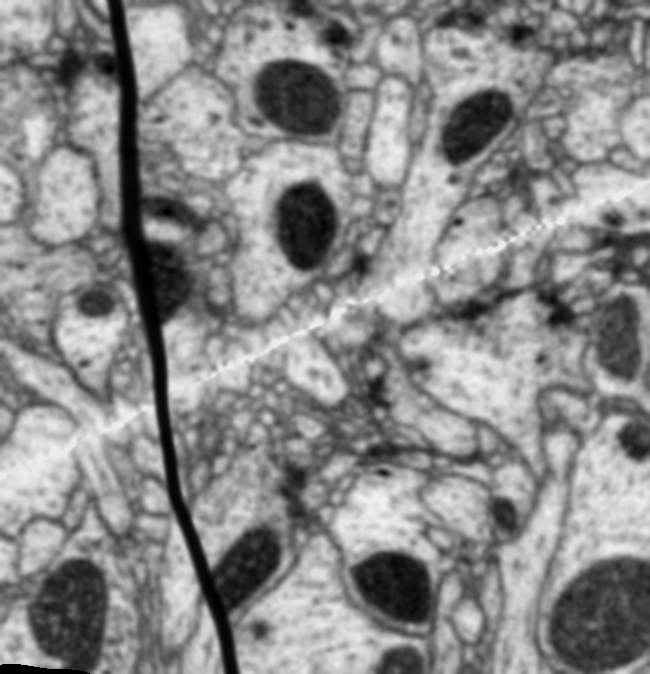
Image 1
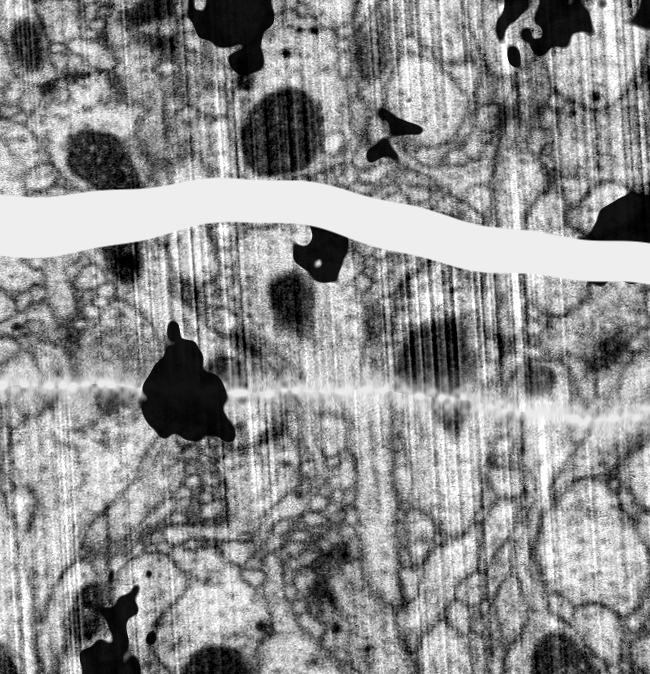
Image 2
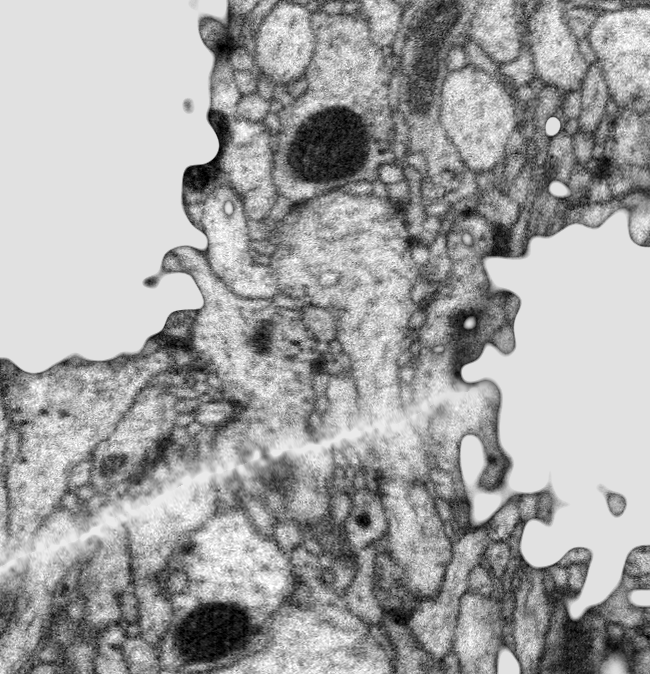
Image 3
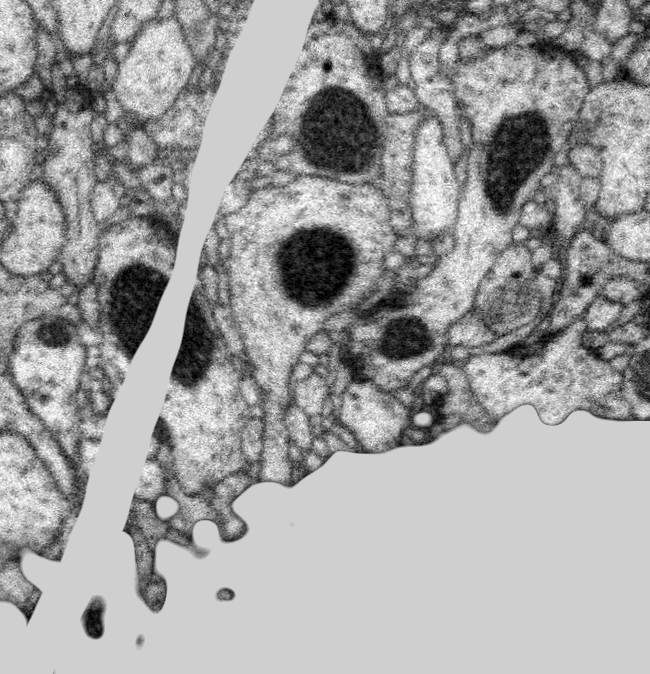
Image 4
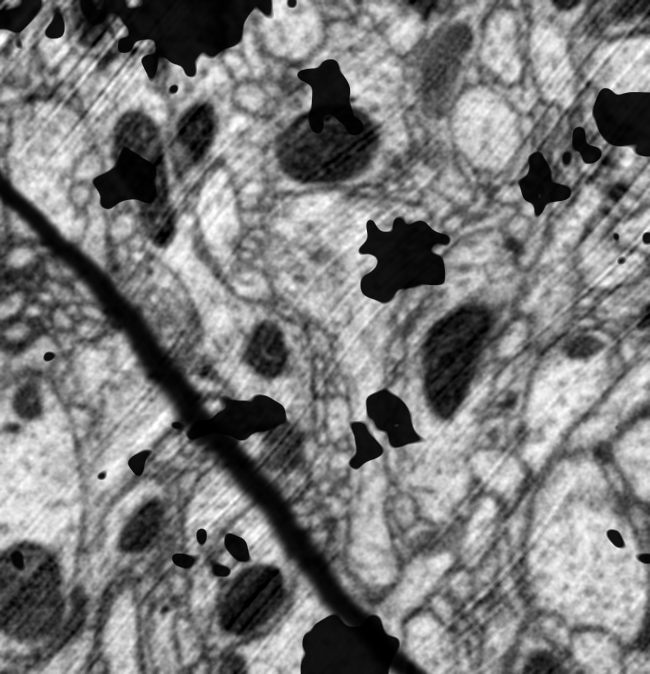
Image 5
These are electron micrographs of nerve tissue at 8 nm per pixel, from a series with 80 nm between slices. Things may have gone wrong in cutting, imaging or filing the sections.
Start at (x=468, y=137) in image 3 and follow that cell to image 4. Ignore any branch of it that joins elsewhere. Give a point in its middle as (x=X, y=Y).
(x=151, y=76)

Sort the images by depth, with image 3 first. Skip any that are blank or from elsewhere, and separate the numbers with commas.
3, 5, 2, 4, 1

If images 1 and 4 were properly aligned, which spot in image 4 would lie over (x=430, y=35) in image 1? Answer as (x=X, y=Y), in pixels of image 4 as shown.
(x=456, y=54)

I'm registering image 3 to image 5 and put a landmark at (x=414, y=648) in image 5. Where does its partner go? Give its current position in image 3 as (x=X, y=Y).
(x=465, y=620)

